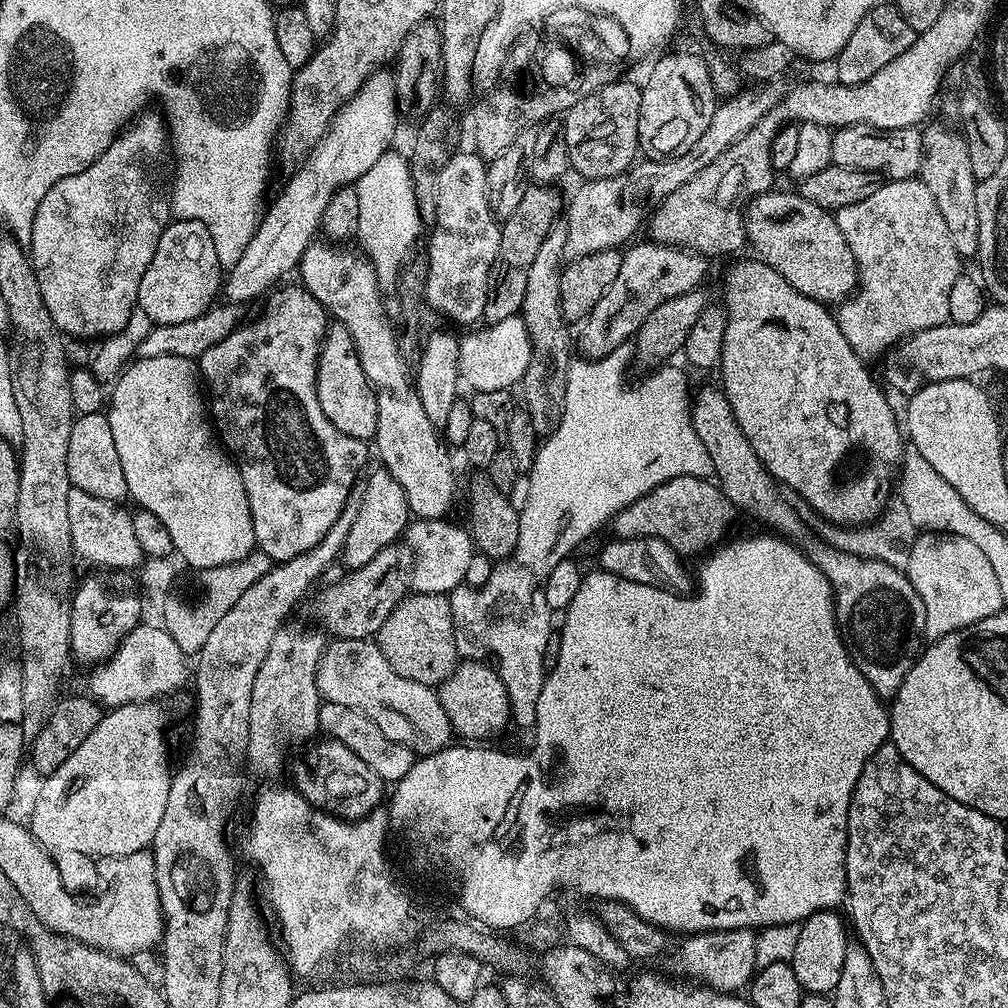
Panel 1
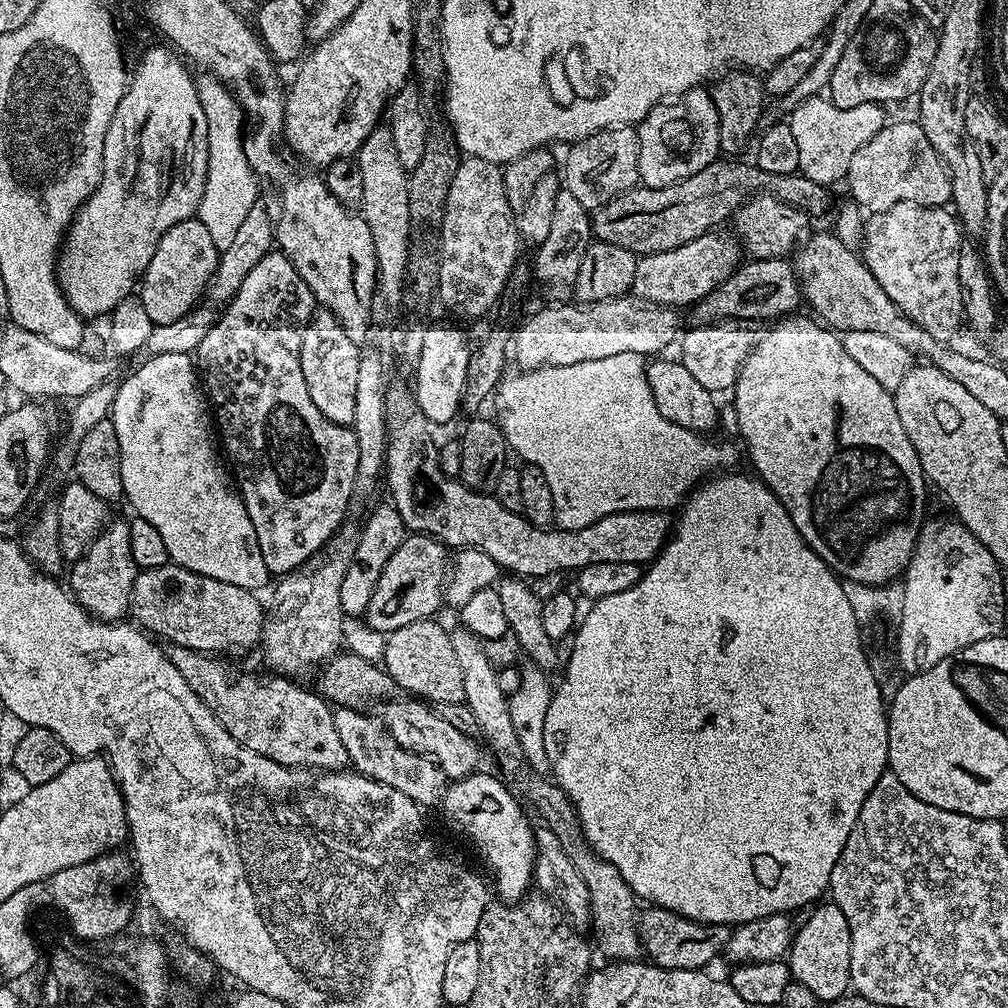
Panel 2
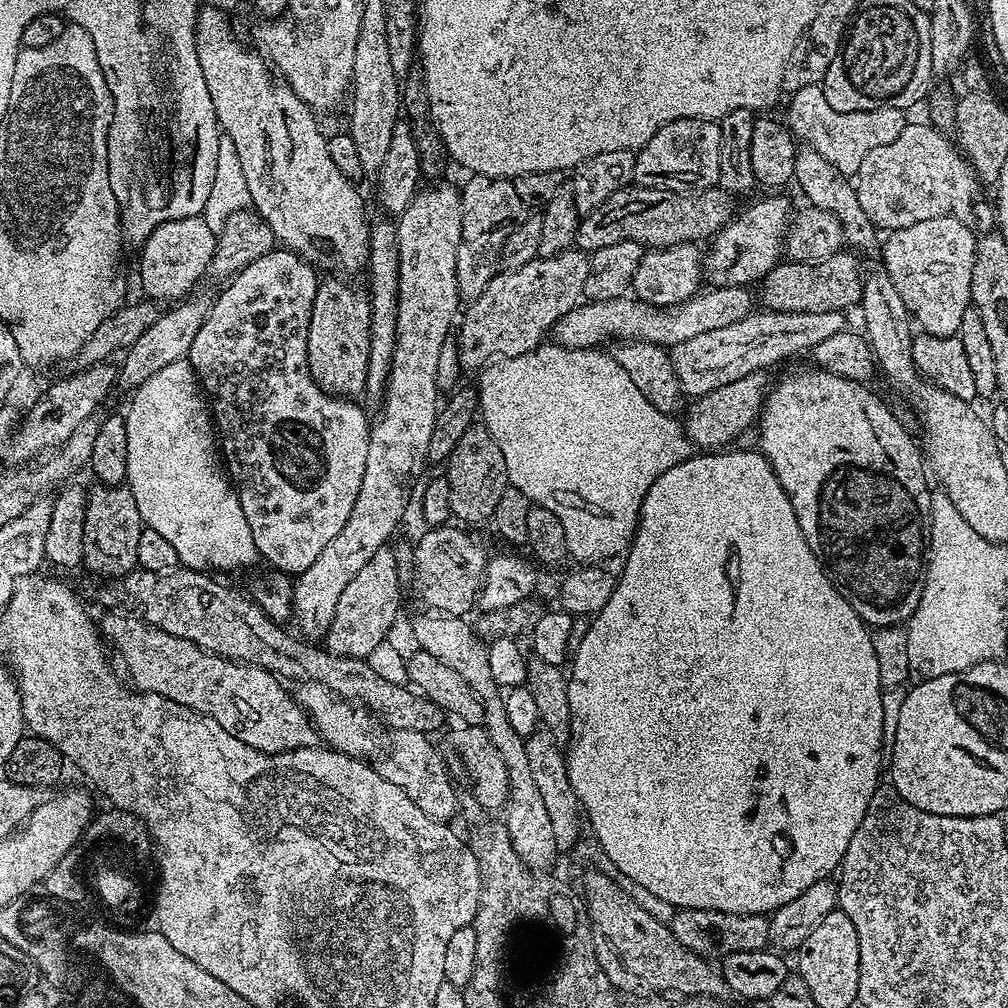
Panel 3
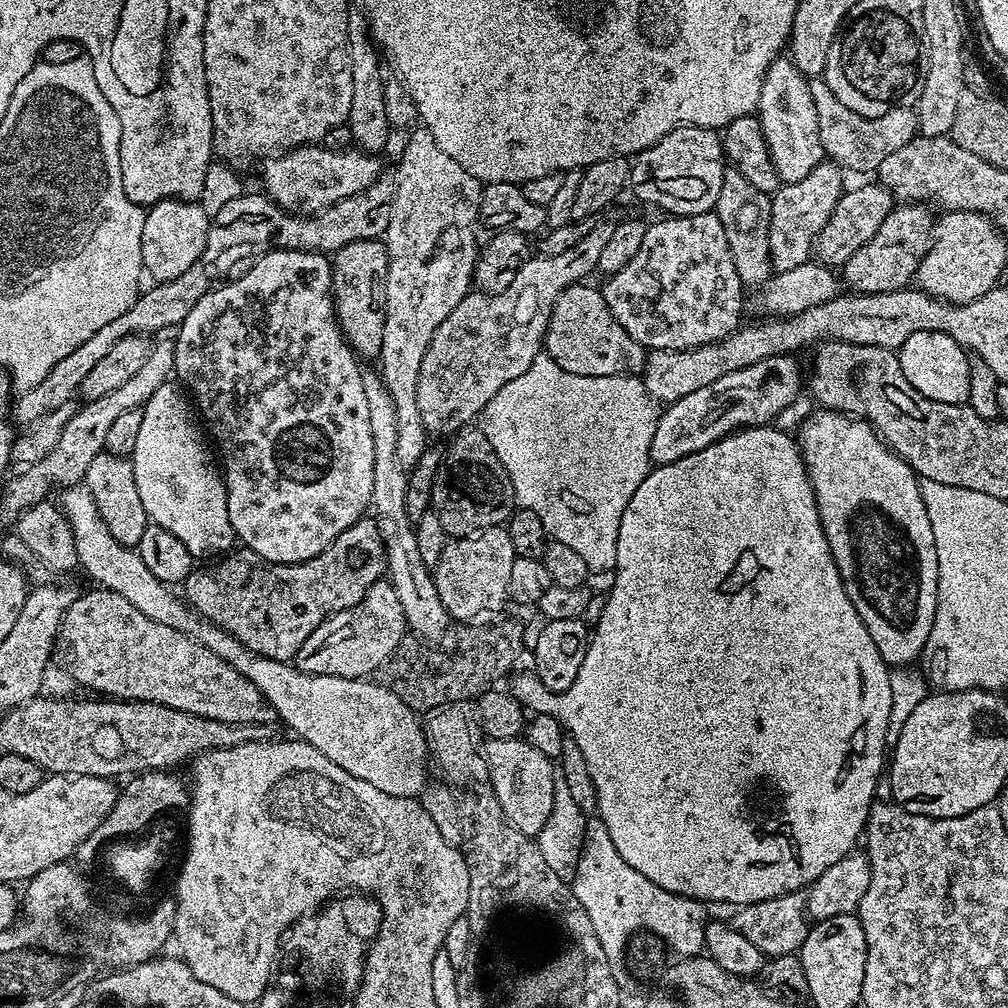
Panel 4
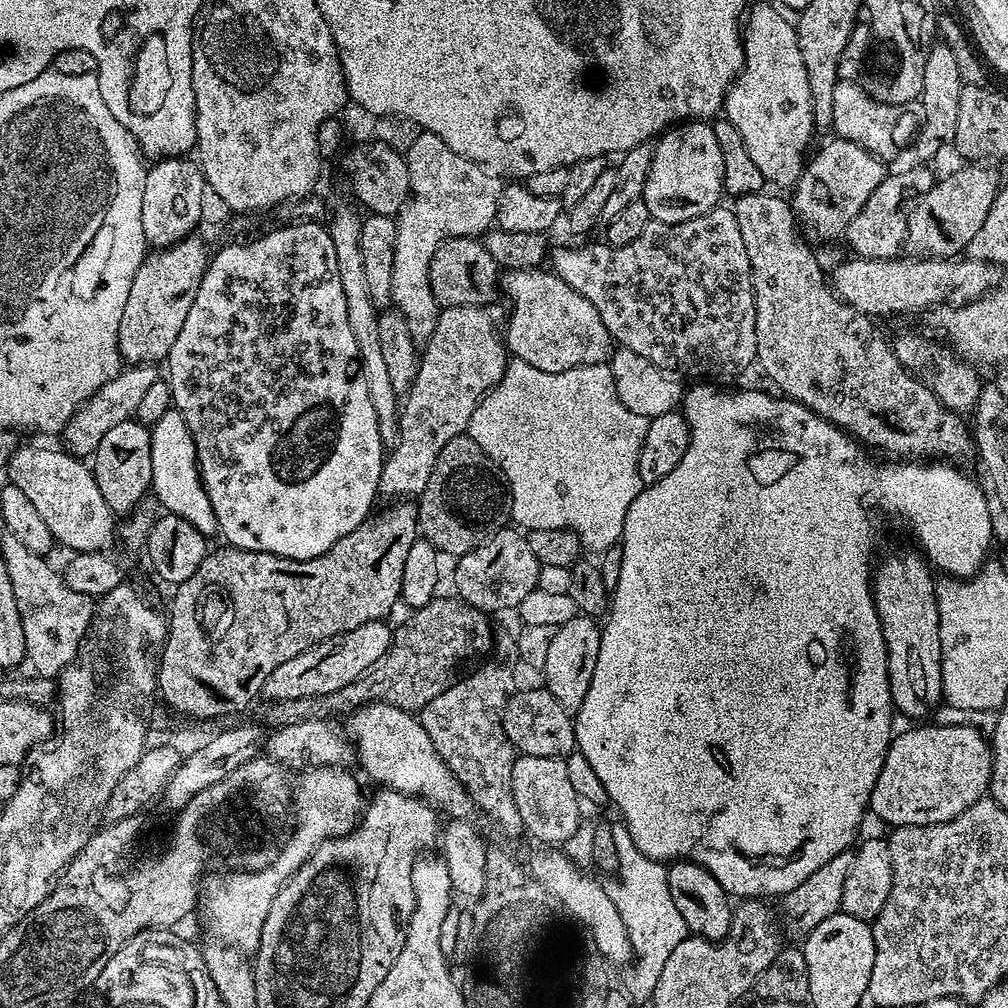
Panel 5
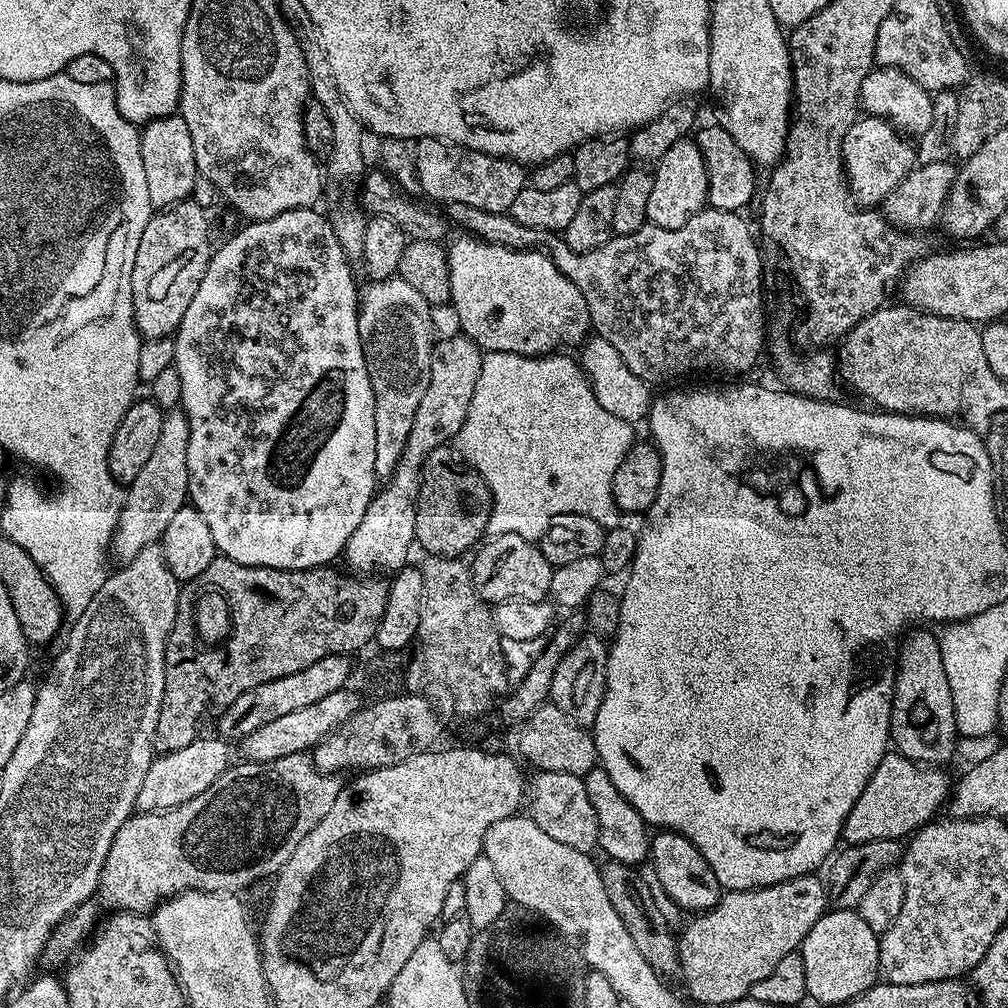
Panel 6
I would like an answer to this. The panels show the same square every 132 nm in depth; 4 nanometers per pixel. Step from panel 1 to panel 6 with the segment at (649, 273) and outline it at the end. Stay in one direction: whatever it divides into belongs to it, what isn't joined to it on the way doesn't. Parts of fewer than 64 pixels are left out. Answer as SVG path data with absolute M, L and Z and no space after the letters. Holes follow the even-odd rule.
M861 115L850 126L842 142L844 155L844 175L848 178L848 187L864 206L880 206L884 200L917 167L916 149L911 139L905 138L881 116Z

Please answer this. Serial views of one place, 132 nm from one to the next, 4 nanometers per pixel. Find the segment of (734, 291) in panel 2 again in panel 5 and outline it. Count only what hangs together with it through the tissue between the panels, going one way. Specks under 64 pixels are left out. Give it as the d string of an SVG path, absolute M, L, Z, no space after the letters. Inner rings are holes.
M972 162L968 168L960 168L953 176L944 176L935 181L926 194L916 197L908 214L904 248L909 257L917 260L942 260L956 258L970 246L974 234L978 234L990 206L994 206L996 193L1002 187L995 167Z

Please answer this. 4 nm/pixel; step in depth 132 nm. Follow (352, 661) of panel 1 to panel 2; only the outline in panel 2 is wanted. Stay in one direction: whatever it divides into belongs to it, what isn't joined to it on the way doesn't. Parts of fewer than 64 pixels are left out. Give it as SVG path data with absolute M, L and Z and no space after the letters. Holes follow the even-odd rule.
M392 698L381 707L379 719L384 721L388 732L408 752L416 752L420 756L427 756L444 771L449 781L461 780L463 776L471 776L477 771L480 760L480 748L475 739L462 734L457 728L450 726L441 718L435 707L416 698Z

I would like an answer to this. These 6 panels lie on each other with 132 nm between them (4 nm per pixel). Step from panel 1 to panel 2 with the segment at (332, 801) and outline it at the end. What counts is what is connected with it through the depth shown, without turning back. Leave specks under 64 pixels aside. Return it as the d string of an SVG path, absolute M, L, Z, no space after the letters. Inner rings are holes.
M176 646L170 655L182 678L190 682L190 690L206 702L214 718L242 746L287 768L339 772L349 767L346 746L334 730L333 705L319 691L299 688L299 683L275 674L269 675L269 680L248 672L239 676L220 661L223 659L194 649Z

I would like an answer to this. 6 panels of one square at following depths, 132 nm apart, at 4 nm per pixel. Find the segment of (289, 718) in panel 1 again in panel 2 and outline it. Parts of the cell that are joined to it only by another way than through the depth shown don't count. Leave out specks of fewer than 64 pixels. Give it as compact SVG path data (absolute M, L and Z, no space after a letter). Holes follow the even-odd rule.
M347 530L341 531L331 541L332 553L317 568L309 567L281 579L284 581L277 586L272 605L267 605L263 627L262 649L269 673L281 678L315 677L318 669L341 651L345 620L342 578L346 578L346 570L352 565L356 539Z

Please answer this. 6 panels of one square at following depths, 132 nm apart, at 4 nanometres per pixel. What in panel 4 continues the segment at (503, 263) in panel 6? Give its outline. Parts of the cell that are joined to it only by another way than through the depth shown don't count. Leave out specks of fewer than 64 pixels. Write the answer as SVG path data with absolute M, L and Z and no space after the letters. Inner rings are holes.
M581 282L570 286L560 295L550 314L550 322L544 335L543 351L551 360L558 362L558 366L562 366L562 370L566 370L570 374L630 376L643 373L646 349L638 342L634 342L634 338L630 338L630 334L626 334L626 330L622 330L622 326L618 326L614 314L610 314L610 310L606 306L603 291L599 287L591 288L590 285L591 283Z

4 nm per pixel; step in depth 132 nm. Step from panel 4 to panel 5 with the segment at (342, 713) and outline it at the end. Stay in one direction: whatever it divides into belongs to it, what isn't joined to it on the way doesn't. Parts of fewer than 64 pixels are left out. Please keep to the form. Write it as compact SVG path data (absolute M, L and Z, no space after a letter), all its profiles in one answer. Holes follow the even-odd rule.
M18 447L8 460L7 479L34 502L57 545L65 544L73 553L111 549L116 536L118 540L118 520L110 506L106 506L106 498L102 498L102 490L98 490L91 467L83 459L57 448ZM373 702L355 709L345 722L344 730L355 750L357 763L360 762L376 785L422 799L441 811L444 809L451 819L469 819L475 813L475 804L442 762L430 736L413 713L388 703Z

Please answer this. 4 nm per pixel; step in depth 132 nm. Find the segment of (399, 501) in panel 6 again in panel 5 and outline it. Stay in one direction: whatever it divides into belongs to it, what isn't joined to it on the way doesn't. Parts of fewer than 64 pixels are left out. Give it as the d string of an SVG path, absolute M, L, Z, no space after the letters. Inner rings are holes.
M467 304L453 308L441 308L440 317L434 326L434 334L423 345L422 359L416 368L416 377L412 387L408 389L402 400L399 411L400 422L396 429L394 447L387 453L382 474L380 475L379 495L388 498L419 498L422 490L426 490L426 482L430 482L430 474L434 470L434 462L438 462L438 454L442 454L442 446L450 442L450 438L458 438L468 431L468 423L480 399L503 378L508 368L510 353L506 347L505 337L496 329L489 309L484 306Z

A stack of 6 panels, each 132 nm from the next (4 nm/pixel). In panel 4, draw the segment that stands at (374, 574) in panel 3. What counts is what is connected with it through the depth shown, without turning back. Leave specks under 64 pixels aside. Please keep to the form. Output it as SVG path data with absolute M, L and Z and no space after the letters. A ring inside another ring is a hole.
M387 579L374 582L370 590L354 606L328 616L302 642L294 664L306 674L337 675L340 678L361 679L371 677L375 668L382 669L389 663L395 648L406 635L402 602Z

